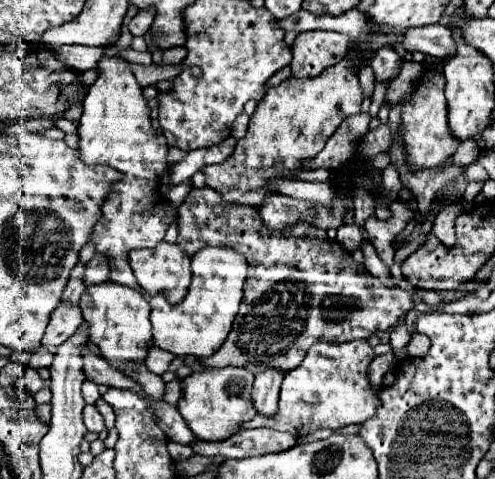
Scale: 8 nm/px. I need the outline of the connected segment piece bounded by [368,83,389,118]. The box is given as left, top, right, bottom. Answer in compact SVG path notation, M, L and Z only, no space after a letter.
M383 83L375 84L373 97L371 100L372 103L368 111L371 118L374 118L375 116L378 115L379 109L384 102L385 93L388 87L389 87L389 83L386 85L384 85Z

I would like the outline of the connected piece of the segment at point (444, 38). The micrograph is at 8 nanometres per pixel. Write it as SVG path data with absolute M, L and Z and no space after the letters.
M444 25L416 27L406 35L406 43L402 43L408 51L424 51L438 59L448 59L456 55L456 43L452 39L452 31Z

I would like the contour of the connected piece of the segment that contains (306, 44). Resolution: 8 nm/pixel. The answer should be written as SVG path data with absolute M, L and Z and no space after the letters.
M308 31L308 33L300 33L296 37L296 41L294 41L294 47L292 47L292 53L294 53L294 59L290 63L292 75L298 77L298 79L320 75L326 67L332 67L332 65L340 63L346 57L348 45L350 45L350 37L342 35L342 33L334 33L334 31Z

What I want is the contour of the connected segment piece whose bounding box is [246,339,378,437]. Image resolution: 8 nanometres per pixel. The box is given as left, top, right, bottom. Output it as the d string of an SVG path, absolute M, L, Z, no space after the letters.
M364 339L342 345L316 343L310 347L304 361L294 371L284 375L278 415L270 419L270 423L266 423L266 419L254 417L250 423L246 423L246 429L270 427L302 437L316 429L336 431L344 425L370 419L378 407L378 393L368 383L368 365L372 359L372 347Z

